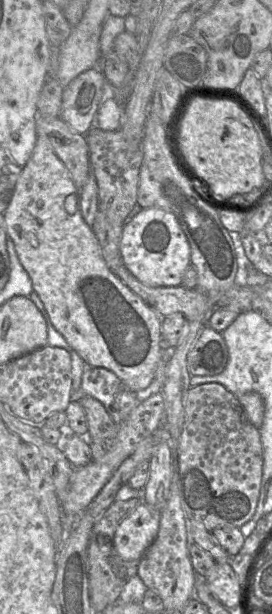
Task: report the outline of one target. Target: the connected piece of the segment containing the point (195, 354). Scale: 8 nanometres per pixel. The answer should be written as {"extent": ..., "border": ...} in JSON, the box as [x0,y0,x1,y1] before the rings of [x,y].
{"extent":[187,326,228,376],"border":[[[206,326],[187,356],[191,376],[218,375],[227,362],[228,348],[222,333]]]}

